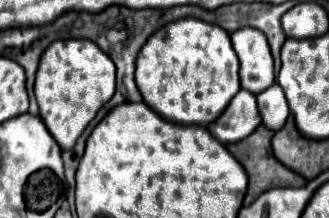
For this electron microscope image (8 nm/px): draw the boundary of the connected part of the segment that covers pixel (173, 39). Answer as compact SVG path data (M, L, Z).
M182 18L156 30L136 60L136 84L144 102L174 124L208 126L240 90L238 56L228 32L198 18Z

